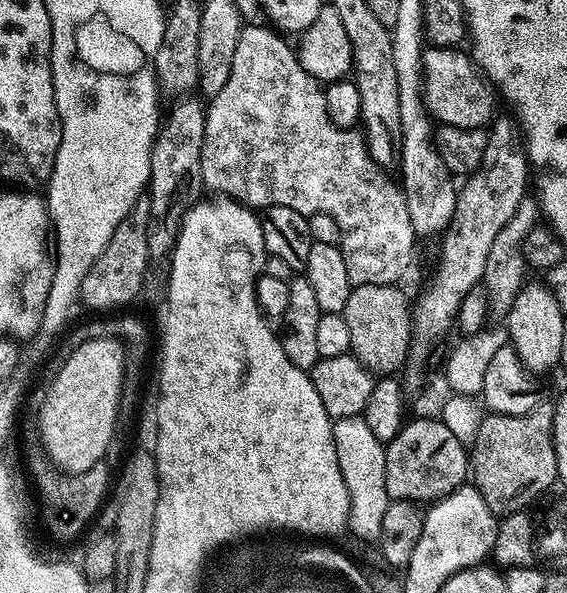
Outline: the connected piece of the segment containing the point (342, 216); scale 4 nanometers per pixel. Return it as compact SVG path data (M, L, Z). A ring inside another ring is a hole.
M263 23L248 24L241 31L241 35L237 39L237 52L233 55L233 71L229 71L229 83L225 83L225 87L221 87L219 94L210 100L205 109L207 122L201 147L201 175L203 176L204 190L208 194L222 195L224 198L238 202L240 205L246 205L247 208L256 211L262 211L274 205L299 209L301 205L299 196L304 193L307 196L308 207L306 206L306 208L311 213L324 213L339 224L339 228L342 230L341 248L345 259L345 272L349 274L351 286L393 285L402 282L402 277L406 275L407 268L411 265L411 256L414 255L415 244L417 244L417 238L413 231L413 219L409 219L409 207L405 203L403 190L396 182L394 185L387 178L390 176L376 165L375 160L369 155L366 141L355 129L338 129L329 119L329 111L325 107L325 95L323 94L324 86L307 74L305 67L301 67L296 50L292 46L290 49L282 40L286 41L274 28Z

